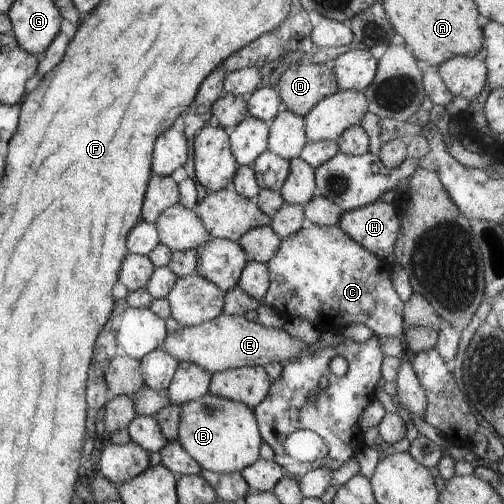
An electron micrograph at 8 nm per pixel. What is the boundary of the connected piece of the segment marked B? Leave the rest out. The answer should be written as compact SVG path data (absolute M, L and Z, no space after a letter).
M210 393L181 406L178 434L177 440L182 448L202 470L224 474L241 472L261 458L259 448L263 440L253 409Z

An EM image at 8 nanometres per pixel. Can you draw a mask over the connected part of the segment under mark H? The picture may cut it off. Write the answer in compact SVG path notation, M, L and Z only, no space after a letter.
M380 200L352 211L344 211L339 227L360 246L391 261L401 227L397 203Z

